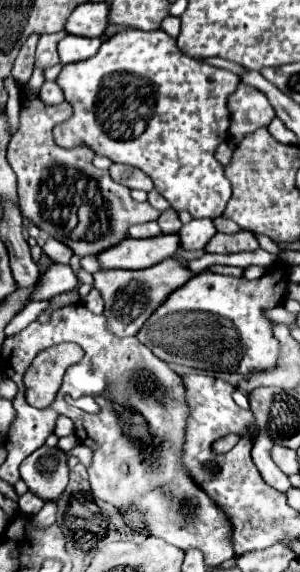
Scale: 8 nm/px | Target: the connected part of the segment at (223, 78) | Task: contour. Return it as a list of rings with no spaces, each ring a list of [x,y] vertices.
[[[121,29],[105,39],[93,57],[63,65],[57,85],[63,89],[65,101],[73,105],[73,117],[55,127],[55,141],[61,147],[87,143],[97,155],[105,155],[113,163],[135,165],[153,179],[155,191],[159,191],[175,211],[187,211],[193,219],[215,219],[225,211],[231,197],[231,183],[223,175],[223,165],[213,157],[213,153],[217,145],[227,139],[227,97],[235,91],[237,83],[239,77],[231,71],[183,57],[175,39],[161,29]]]

